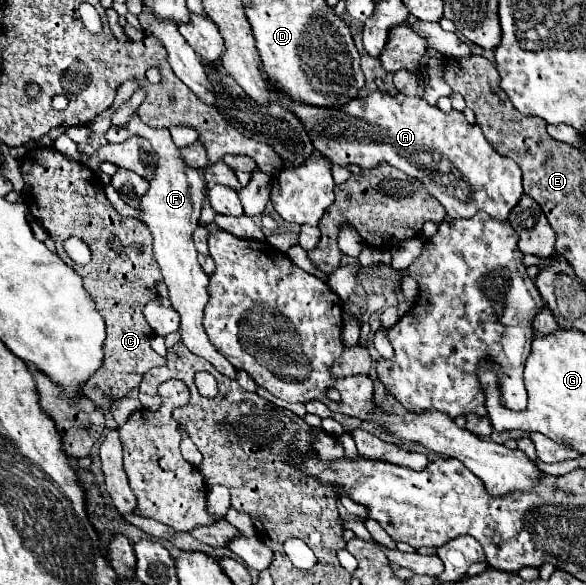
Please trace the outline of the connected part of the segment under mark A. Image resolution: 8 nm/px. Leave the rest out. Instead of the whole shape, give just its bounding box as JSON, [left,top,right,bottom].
[279,92,523,220]

